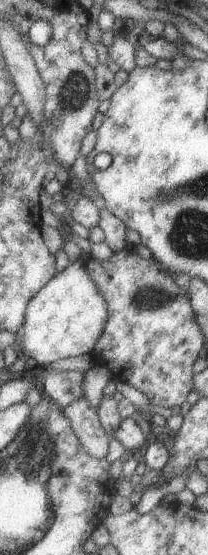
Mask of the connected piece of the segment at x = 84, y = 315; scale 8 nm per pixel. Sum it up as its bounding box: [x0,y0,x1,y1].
[18,258,108,368]

